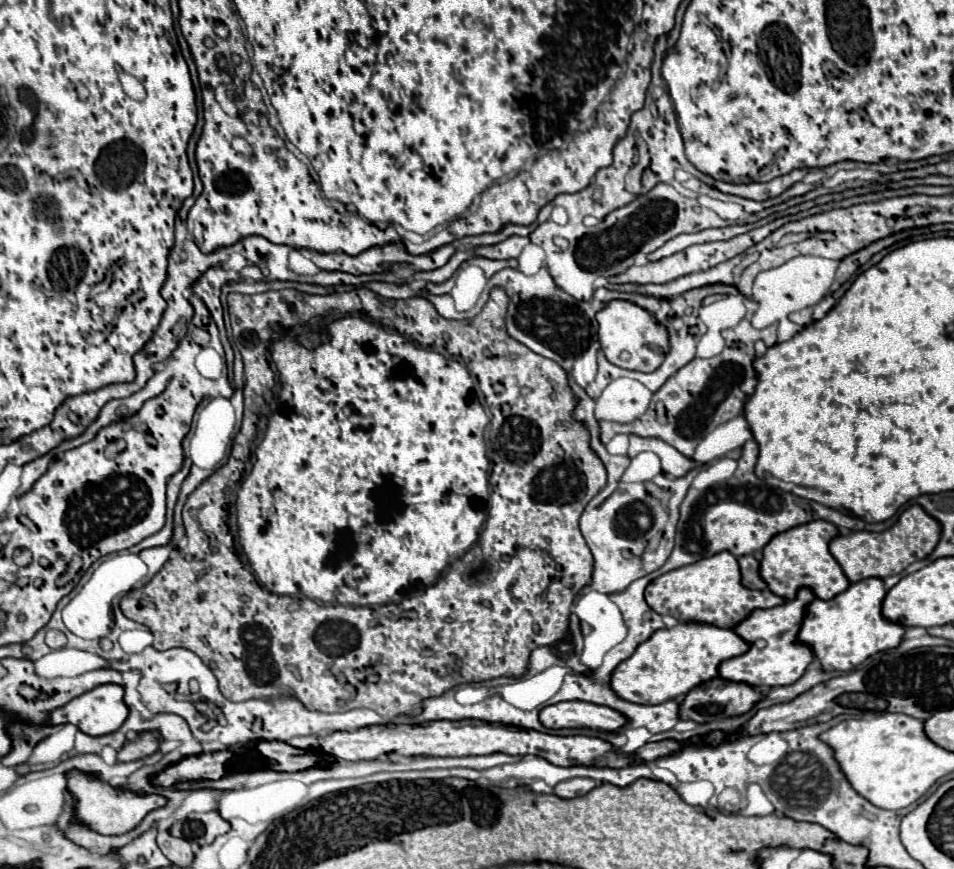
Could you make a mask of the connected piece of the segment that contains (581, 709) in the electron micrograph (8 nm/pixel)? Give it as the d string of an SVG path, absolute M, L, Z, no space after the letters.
M561 701L547 705L539 711L539 721L547 729L603 729L603 731L621 731L625 717L615 709L585 703L585 701Z

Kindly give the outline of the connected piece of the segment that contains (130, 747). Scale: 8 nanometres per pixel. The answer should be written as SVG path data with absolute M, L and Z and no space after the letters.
M143 731L139 733L139 737L135 741L127 741L117 759L119 761L135 761L135 759L143 759L155 751L159 751L161 745L161 735L157 731Z

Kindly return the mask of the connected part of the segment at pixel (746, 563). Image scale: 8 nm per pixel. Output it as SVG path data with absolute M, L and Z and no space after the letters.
M753 555L739 557L739 569L741 569L741 583L747 589L767 589L765 581L759 575L759 561Z

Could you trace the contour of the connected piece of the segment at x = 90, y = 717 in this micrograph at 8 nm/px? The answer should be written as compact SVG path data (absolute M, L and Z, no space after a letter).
M99 685L49 715L51 725L73 723L87 735L107 735L117 731L127 719L129 709L123 703L119 685Z

